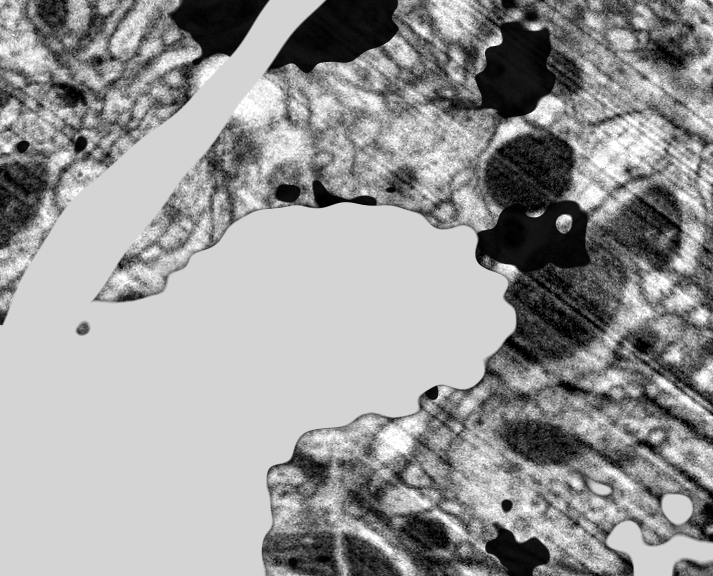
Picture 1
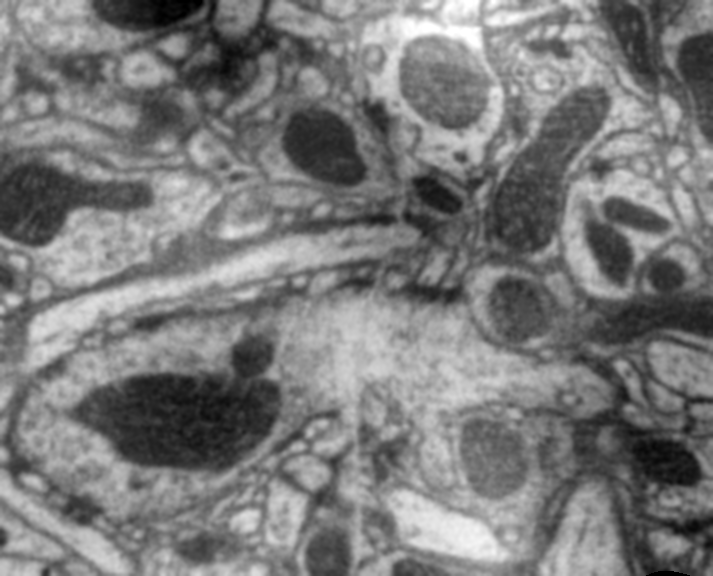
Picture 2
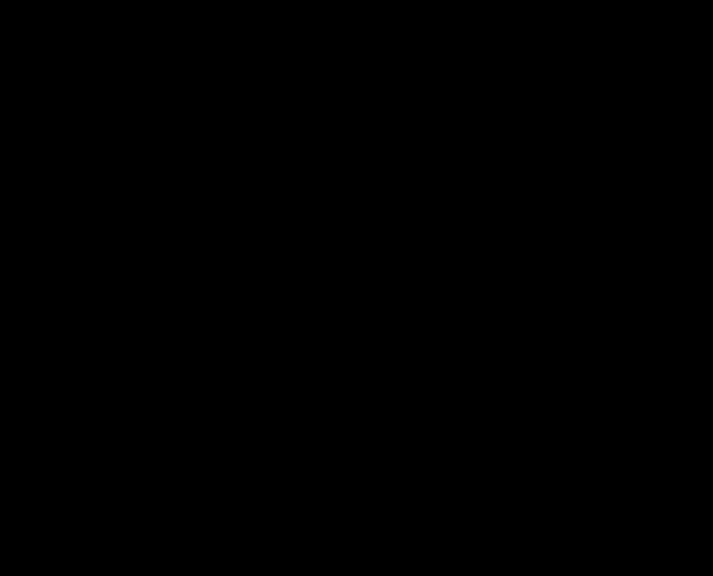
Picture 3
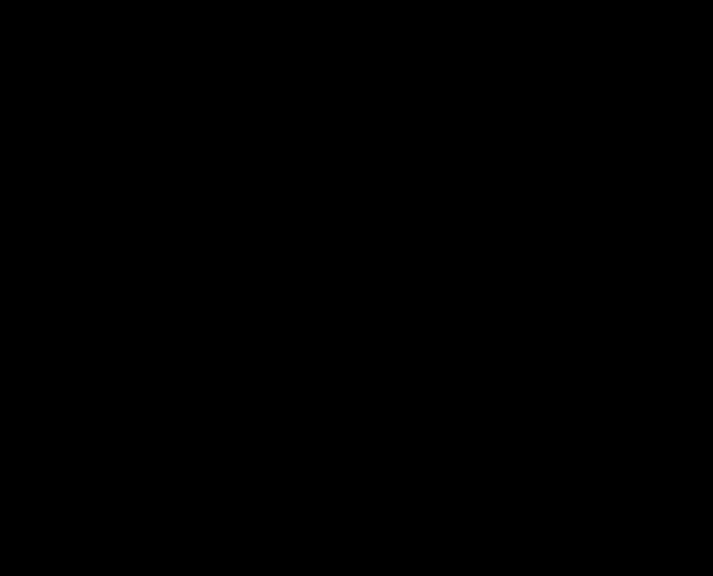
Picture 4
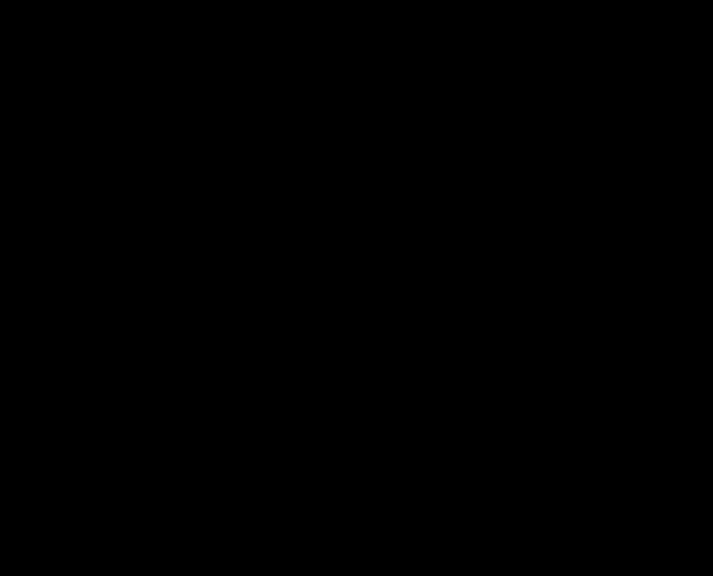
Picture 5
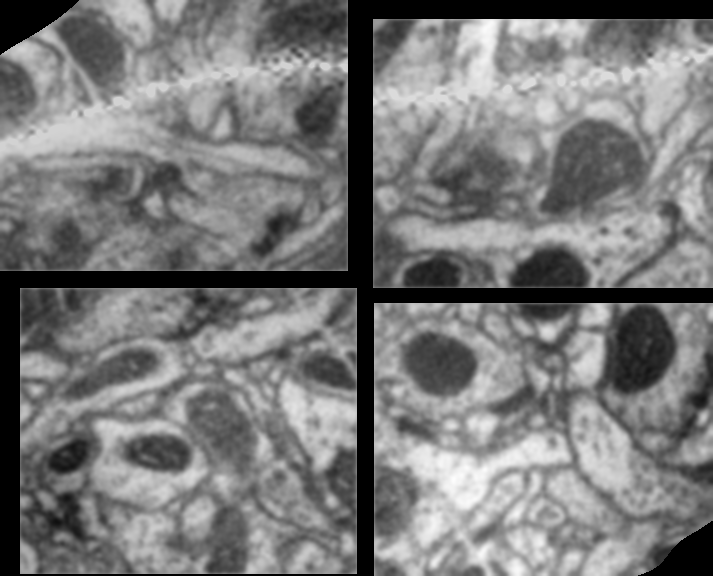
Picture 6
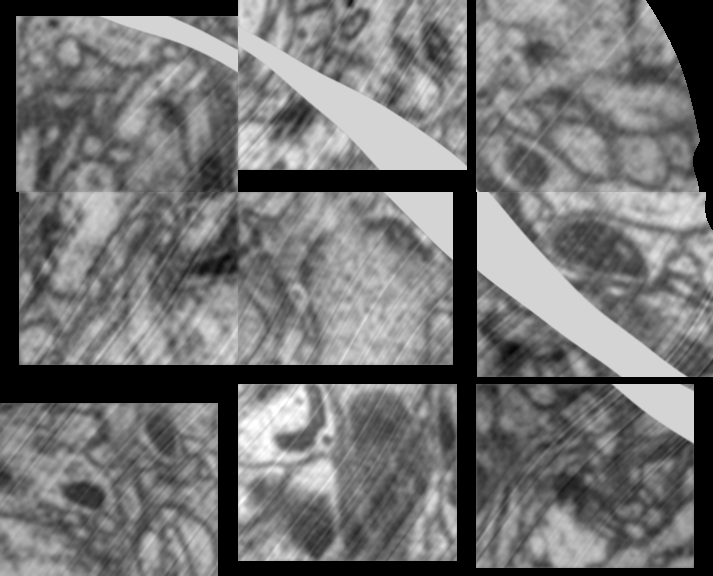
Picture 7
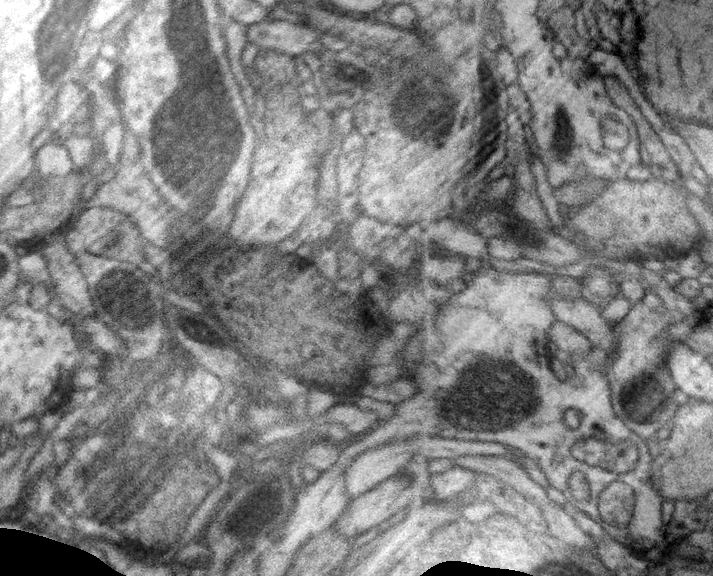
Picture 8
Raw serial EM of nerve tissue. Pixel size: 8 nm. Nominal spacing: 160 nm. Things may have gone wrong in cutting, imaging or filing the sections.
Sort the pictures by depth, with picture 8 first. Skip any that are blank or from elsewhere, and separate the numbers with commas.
8, 7, 1, 6, 2

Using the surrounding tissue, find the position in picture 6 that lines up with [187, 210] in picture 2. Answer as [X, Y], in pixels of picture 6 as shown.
[475, 251]

